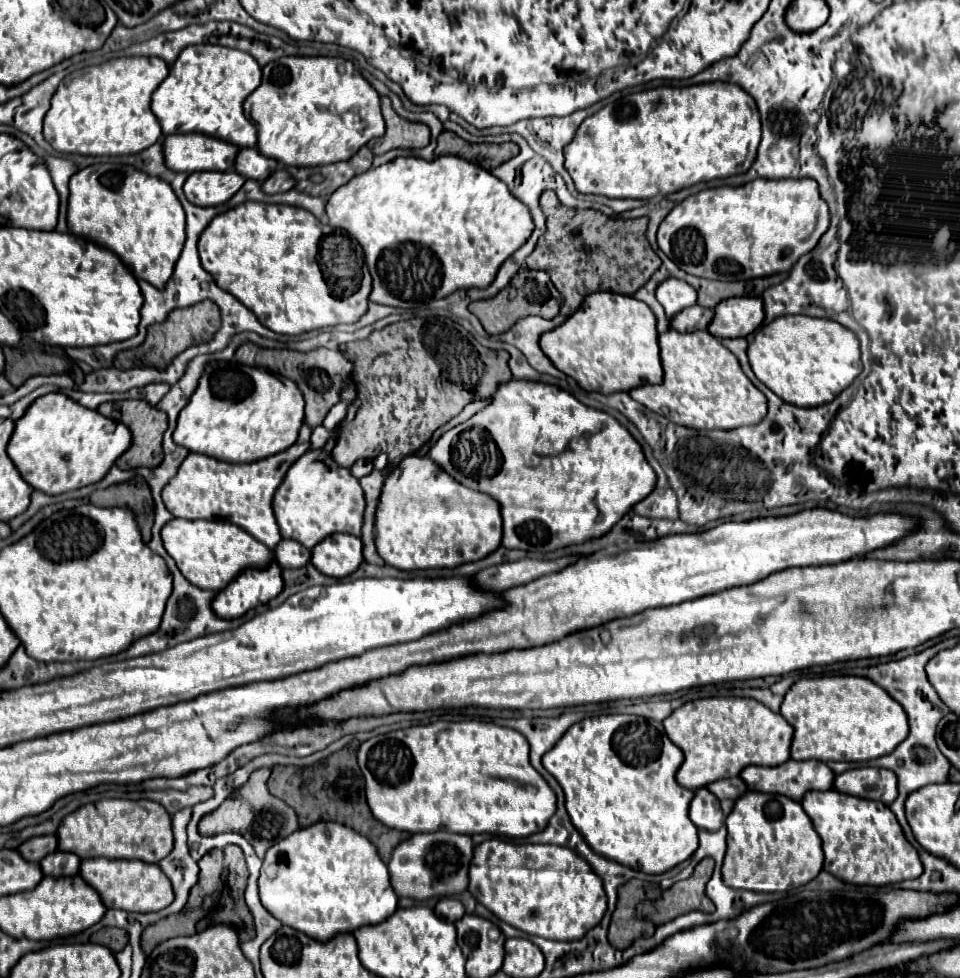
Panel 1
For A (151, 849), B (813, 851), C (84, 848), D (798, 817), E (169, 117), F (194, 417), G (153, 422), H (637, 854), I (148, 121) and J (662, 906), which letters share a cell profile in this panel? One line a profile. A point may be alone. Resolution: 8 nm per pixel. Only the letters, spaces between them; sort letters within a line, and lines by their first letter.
A C
B D
E
F
G
H
I
J

